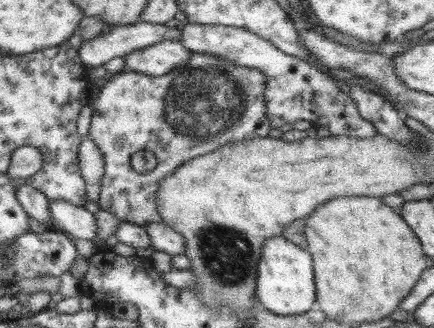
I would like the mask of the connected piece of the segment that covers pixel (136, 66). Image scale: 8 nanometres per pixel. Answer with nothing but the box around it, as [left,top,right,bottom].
[124,40,191,76]

